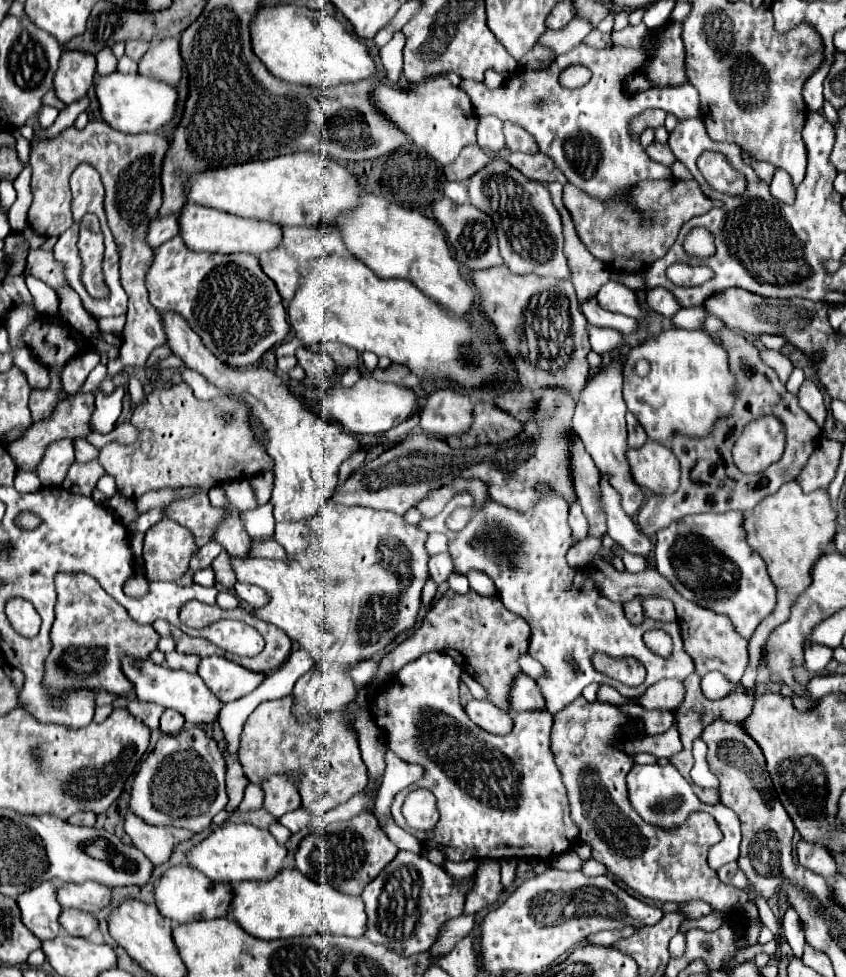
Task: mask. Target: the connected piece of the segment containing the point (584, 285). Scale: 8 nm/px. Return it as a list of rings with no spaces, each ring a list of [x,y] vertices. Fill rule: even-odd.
[[[548,183],[550,197],[554,201],[554,207],[558,209],[562,217],[562,231],[564,231],[564,255],[574,269],[572,283],[578,295],[578,301],[584,303],[592,297],[596,297],[598,289],[608,281],[610,273],[608,269],[594,257],[590,251],[582,245],[582,241],[576,235],[574,223],[570,219],[568,209],[562,205],[562,185],[560,183]]]

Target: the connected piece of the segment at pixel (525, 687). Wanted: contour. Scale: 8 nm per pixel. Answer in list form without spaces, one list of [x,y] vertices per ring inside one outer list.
[[[526,673],[518,675],[518,681],[514,683],[514,711],[546,711],[546,699],[540,689],[532,691],[536,685],[534,679],[530,679]]]

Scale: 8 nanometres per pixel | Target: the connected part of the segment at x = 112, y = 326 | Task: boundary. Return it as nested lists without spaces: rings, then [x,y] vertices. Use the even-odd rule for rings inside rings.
[[[120,315],[120,317],[100,317],[100,319],[96,319],[96,321],[98,321],[98,329],[100,329],[100,331],[120,333],[122,327],[124,327],[126,317],[124,317],[124,315]]]

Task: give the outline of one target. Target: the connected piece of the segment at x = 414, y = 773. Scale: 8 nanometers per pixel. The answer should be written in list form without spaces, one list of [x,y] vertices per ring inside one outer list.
[[[386,751],[386,773],[384,773],[384,781],[382,781],[382,787],[378,791],[376,805],[374,805],[374,813],[378,817],[380,827],[384,827],[392,819],[390,803],[394,795],[404,787],[410,787],[418,777],[422,777],[422,767],[404,765],[402,761],[398,761],[398,757]]]

